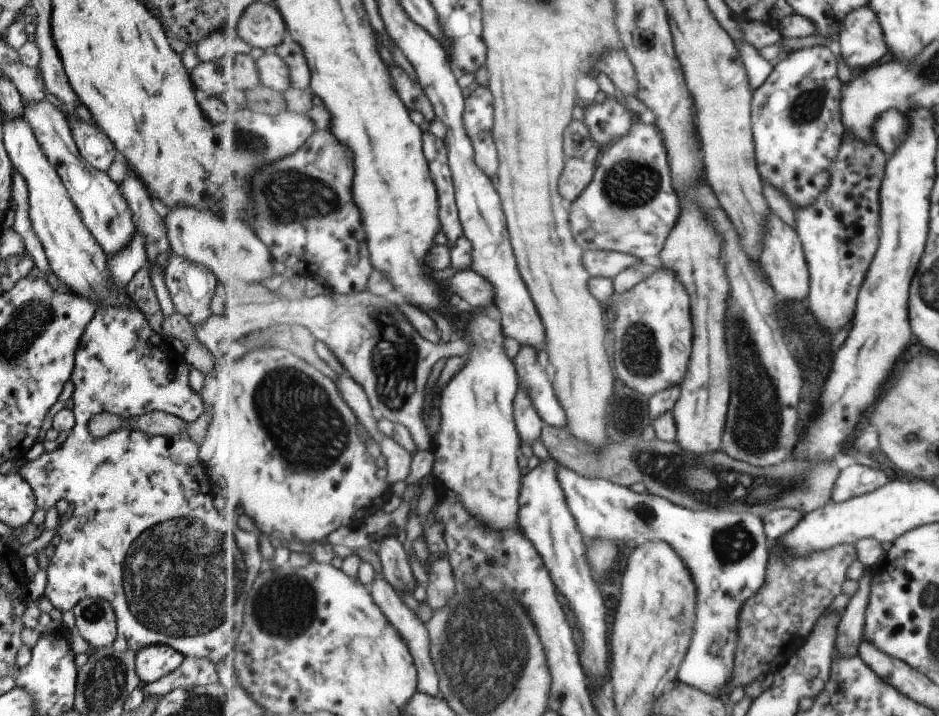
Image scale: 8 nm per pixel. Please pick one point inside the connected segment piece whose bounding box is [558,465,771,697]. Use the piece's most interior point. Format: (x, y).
(728, 553)

